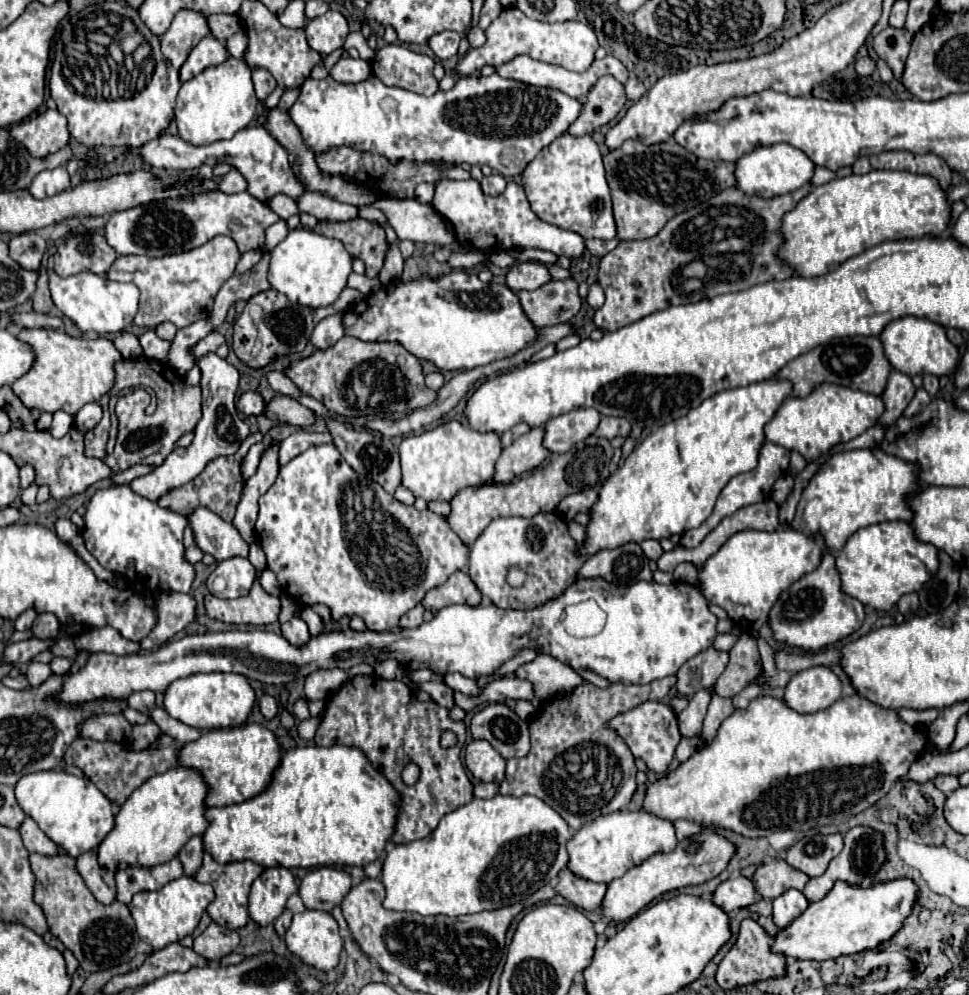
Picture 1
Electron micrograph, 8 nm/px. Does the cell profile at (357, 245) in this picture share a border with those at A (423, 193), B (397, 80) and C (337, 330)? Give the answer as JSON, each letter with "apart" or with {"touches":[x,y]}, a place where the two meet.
{"A":"apart","B":"apart","C":"apart"}

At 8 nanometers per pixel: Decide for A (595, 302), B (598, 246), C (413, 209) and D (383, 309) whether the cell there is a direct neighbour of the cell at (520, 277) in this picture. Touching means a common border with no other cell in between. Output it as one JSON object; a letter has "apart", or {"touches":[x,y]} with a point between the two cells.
{"A":"apart","B":"apart","C":"apart","D":{"touches":[510,288]}}

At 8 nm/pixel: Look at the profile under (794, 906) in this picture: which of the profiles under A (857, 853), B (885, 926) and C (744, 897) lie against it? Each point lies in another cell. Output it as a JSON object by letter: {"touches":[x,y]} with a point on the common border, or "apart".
{"A":{"touches":[805,896]},"B":{"touches":[795,918]},"C":"apart"}

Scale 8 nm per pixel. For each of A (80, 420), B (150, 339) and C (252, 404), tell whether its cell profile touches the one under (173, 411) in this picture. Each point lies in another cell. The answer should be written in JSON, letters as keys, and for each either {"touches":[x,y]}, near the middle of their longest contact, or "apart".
{"A":{"touches":[92,428]},"B":{"touches":[155,360]},"C":"apart"}

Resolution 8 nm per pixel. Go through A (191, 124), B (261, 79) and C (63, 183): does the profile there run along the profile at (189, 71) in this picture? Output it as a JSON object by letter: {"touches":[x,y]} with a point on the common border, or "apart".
{"A":{"touches":[205,69]},"B":"apart","C":"apart"}

